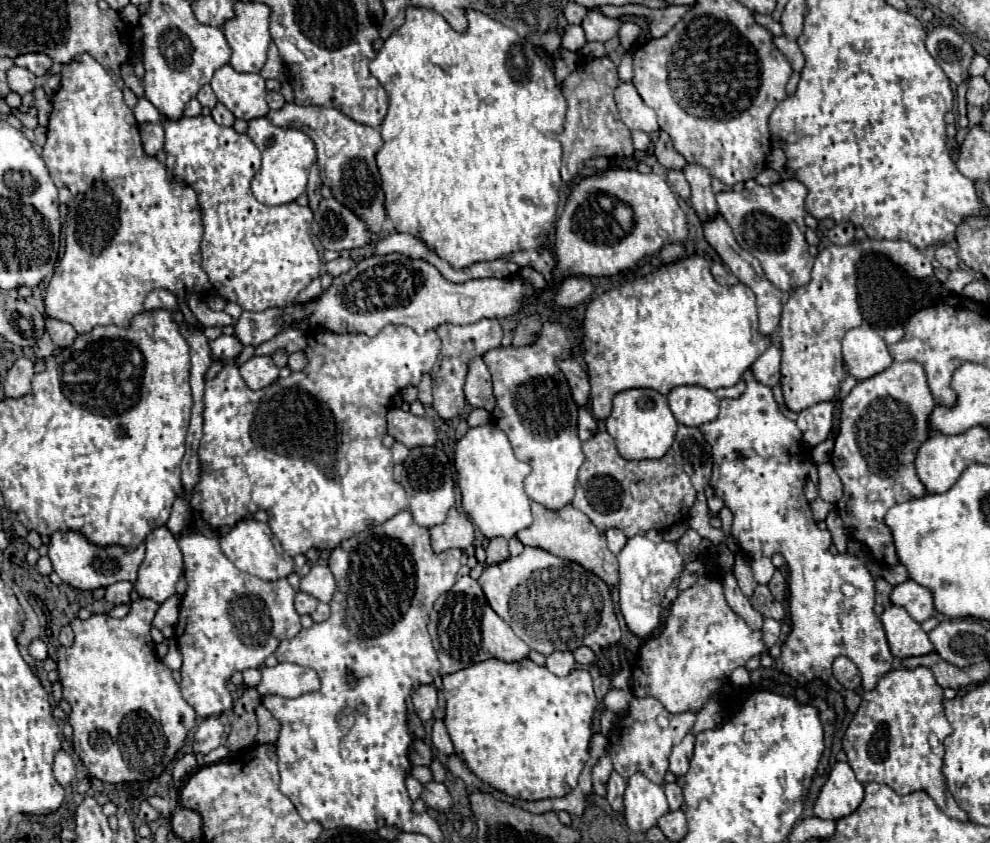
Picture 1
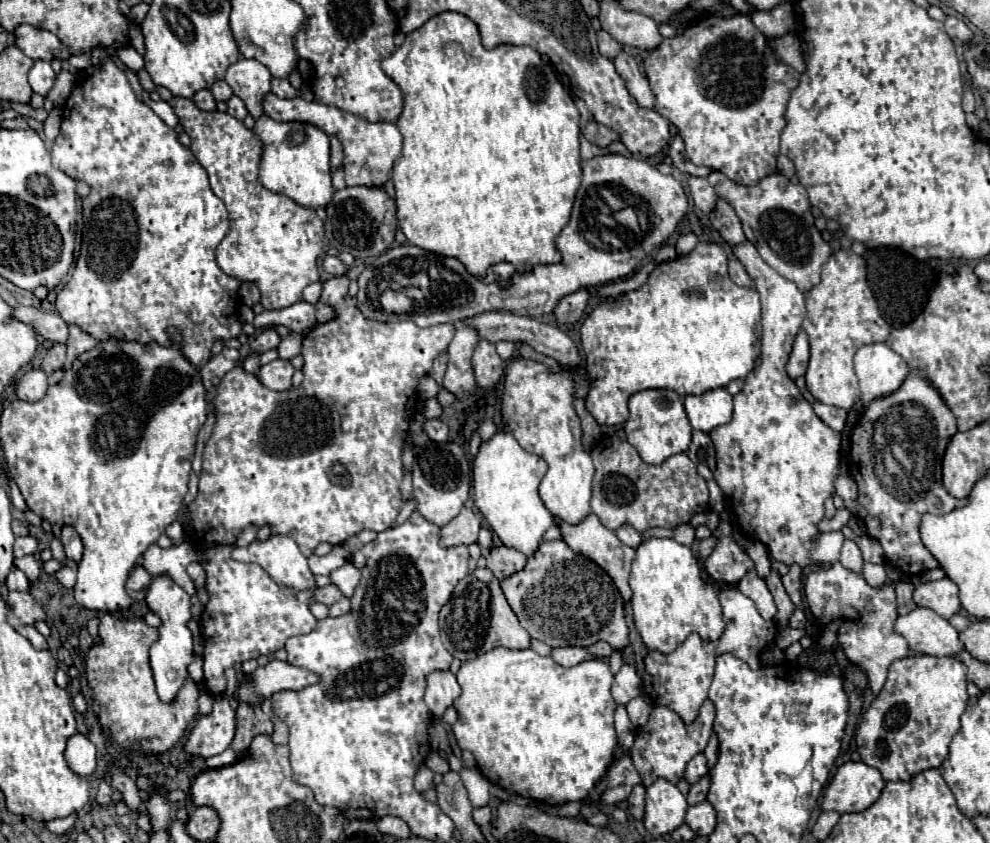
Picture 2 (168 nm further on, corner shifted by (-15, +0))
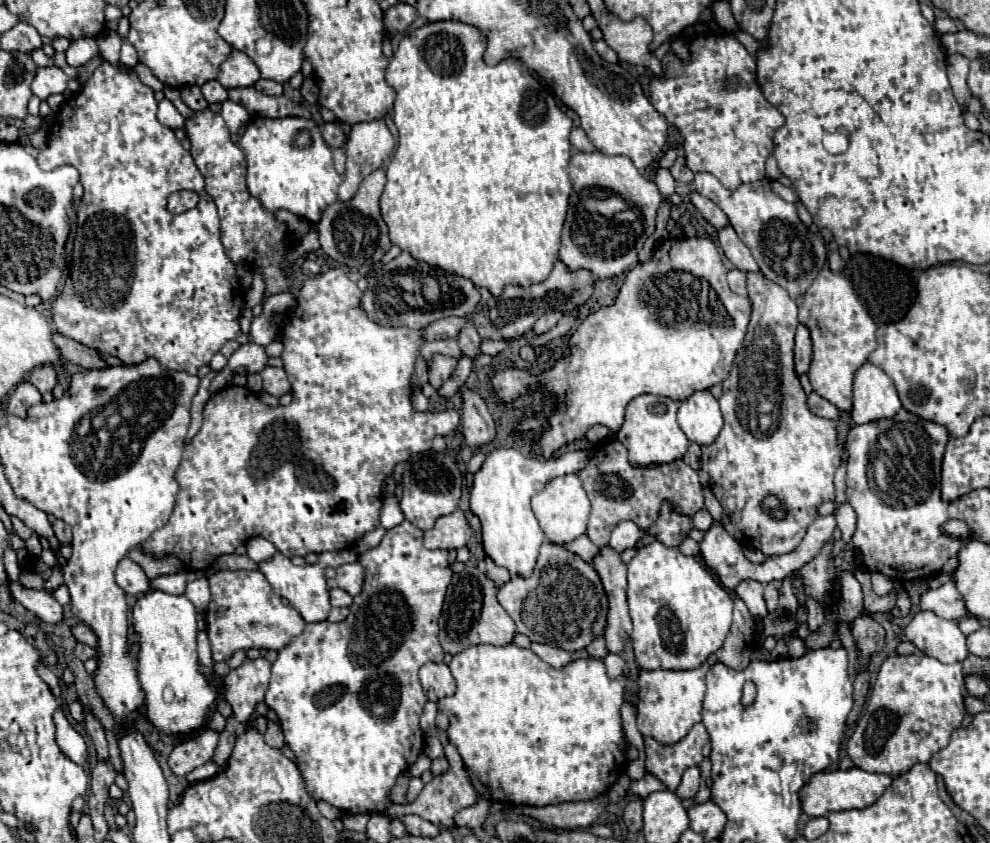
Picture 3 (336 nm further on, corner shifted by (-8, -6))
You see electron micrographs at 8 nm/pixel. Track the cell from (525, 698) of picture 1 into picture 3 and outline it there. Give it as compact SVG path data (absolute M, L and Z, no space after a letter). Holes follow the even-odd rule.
M514 643L496 647L496 645L470 645L464 651L456 653L450 661L450 669L452 675L456 679L456 693L450 697L442 697L438 701L438 711L444 713L450 721L448 725L448 739L456 745L468 777L474 785L474 789L478 791L480 797L488 799L488 801L500 801L500 803L514 803L514 805L534 805L534 807L544 807L544 805L558 805L558 803L566 803L566 801L592 801L596 797L600 797L602 793L606 793L620 777L622 773L626 773L628 767L628 759L626 759L626 739L624 739L624 731L622 731L622 717L620 717L620 707L624 703L624 687L626 687L626 677L620 675L616 679L608 677L604 661L596 659L596 657L588 657L588 659L576 659L568 665L564 665L562 669L554 669L548 663L544 663L532 649L522 649L516 647Z

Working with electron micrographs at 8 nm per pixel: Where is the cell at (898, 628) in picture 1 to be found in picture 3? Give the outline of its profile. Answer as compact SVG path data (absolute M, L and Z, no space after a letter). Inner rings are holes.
M920 611L904 629L904 639L942 663L956 663L968 657L966 637L958 623L940 619L932 611Z

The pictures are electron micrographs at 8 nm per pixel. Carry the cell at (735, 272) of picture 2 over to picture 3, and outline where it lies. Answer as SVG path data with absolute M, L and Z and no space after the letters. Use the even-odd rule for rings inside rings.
M732 269L728 273L728 283L730 283L730 289L742 297L746 297L746 273L744 271L738 271L738 269Z

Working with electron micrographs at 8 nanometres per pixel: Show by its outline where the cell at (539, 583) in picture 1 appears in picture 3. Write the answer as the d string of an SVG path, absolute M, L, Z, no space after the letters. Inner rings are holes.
M548 541L540 549L540 557L538 557L532 577L528 577L528 579L512 577L506 585L500 587L498 601L506 609L506 613L516 621L516 633L528 635L536 643L556 645L564 651L578 651L578 649L588 647L588 643L594 637L604 633L606 615L608 615L606 593L604 593L604 587L602 587L602 581L600 581L596 569L588 561L570 553L568 549L548 543Z

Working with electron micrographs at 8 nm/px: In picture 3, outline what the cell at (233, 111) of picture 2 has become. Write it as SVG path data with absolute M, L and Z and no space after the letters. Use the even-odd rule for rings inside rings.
M224 101L222 103L222 117L224 117L230 133L236 133L242 125L246 125L250 121L250 115L248 115L246 107L242 107L240 103L234 103L234 101Z

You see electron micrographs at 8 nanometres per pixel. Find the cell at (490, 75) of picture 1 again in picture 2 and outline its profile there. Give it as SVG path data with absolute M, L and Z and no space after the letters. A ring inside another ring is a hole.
M441 13L437 17L431 17L423 27L415 29L403 45L383 59L381 63L383 71L401 87L405 107L401 117L397 119L397 129L403 135L403 151L401 159L393 163L393 185L395 185L395 203L397 203L397 223L409 243L433 251L437 255L445 257L455 257L459 259L471 275L483 277L485 271L499 263L499 261L509 261L515 265L517 271L531 271L535 265L549 265L549 263L559 263L561 255L555 245L555 239L559 237L561 229L569 223L571 207L579 183L581 183L581 159L579 159L579 111L573 103L573 97L569 91L563 87L563 83L557 79L555 71L551 65L543 61L539 51L533 47L513 47L513 45L499 45L499 51L489 51L481 45L479 31L475 23L461 15L461 13Z

